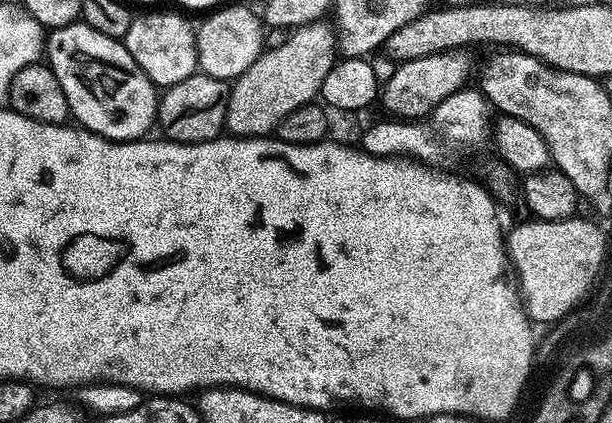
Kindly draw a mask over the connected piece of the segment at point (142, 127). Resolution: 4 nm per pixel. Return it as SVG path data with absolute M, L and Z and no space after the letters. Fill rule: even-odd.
M79 20L70 26L50 30L44 42L44 54L56 80L60 80L60 88L64 88L73 121L81 129L111 138L114 142L132 142L145 139L149 135L146 133L150 126L152 130L158 116L160 94L153 80L138 67L136 60L132 60L125 41L104 36L104 32L96 32L96 28Z

